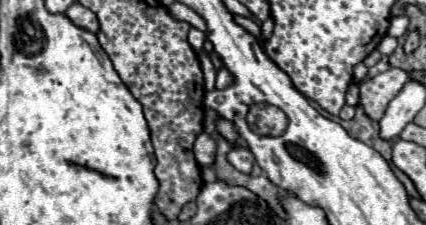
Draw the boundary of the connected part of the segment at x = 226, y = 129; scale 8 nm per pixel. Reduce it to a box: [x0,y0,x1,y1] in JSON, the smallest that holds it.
[217,118,239,142]

